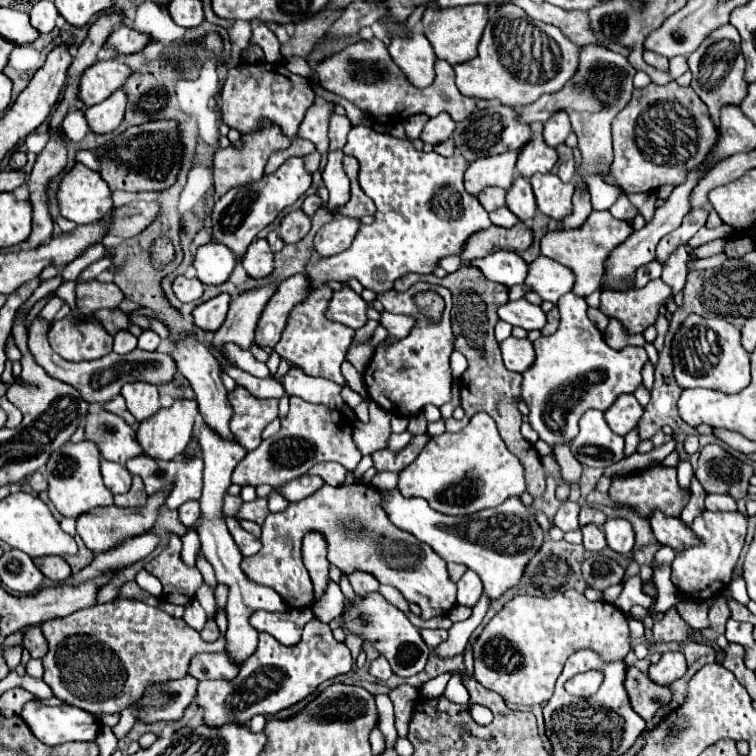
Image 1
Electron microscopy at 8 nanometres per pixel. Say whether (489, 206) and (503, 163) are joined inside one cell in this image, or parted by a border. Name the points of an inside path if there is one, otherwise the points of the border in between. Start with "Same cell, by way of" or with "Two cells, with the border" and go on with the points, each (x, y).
Two cells, with the border (477, 197), (480, 195), (480, 192), (483, 192), (486, 188), (489, 187), (503, 188), (507, 191)

